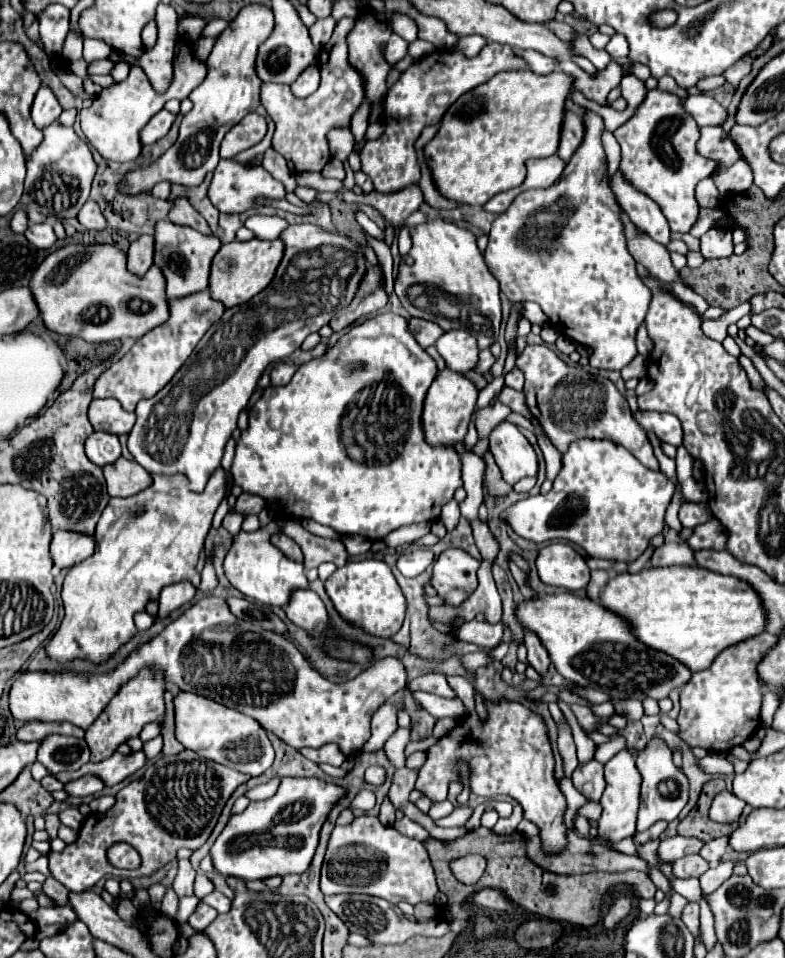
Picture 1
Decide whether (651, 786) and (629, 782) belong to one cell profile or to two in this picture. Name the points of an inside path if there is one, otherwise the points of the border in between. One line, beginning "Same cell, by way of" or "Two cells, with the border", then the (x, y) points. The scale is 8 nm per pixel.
Two cells, with the border (635, 756), (636, 769), (639, 771), (640, 777), (642, 778), (642, 782), (640, 783), (638, 816), (636, 819), (637, 832)

